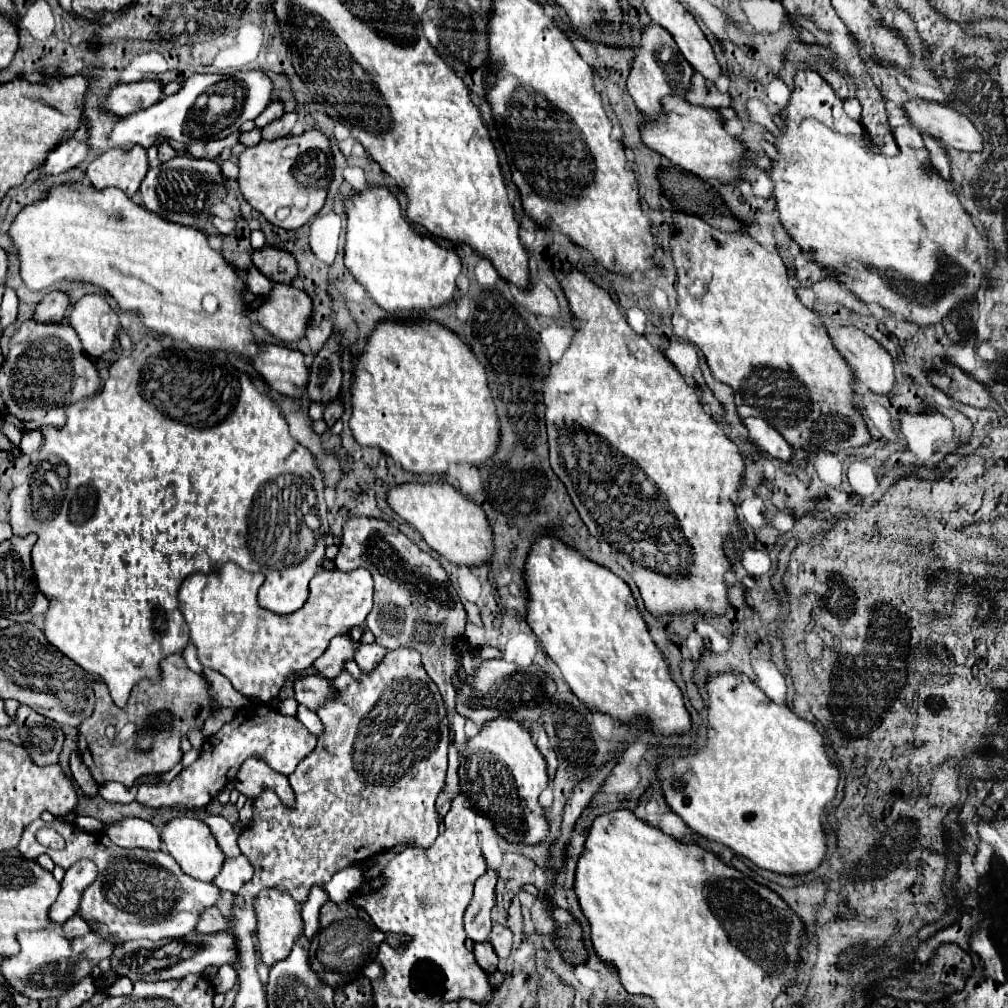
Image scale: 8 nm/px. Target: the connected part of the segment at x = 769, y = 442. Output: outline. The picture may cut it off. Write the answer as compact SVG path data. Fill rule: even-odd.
M747 417L747 419L743 419L743 423L749 429L749 439L755 441L761 451L769 453L771 457L775 457L783 463L791 461L793 447L769 423L765 423L759 417Z

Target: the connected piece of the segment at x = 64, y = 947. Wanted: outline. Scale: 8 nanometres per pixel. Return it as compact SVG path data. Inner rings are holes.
M53 927L43 931L19 931L17 941L21 951L3 961L1 973L19 993L35 999L61 997L83 977L89 977L93 967L99 965L103 955L107 955L101 953L99 957L99 945L83 945L83 939L63 939Z

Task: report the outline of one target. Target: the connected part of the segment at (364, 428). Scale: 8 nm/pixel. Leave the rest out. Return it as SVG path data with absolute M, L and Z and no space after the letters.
M379 323L359 357L351 391L353 415L349 423L357 443L383 449L395 463L415 475L445 475L453 463L481 467L499 447L499 415L487 387L487 373L473 351L439 323Z

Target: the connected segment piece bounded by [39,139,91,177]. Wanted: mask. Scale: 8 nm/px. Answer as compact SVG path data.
M67 139L47 155L47 161L39 169L39 173L41 173L41 177L59 175L59 173L79 165L87 157L89 151L91 151L91 147L85 141L81 141L81 139L71 139L69 141Z

